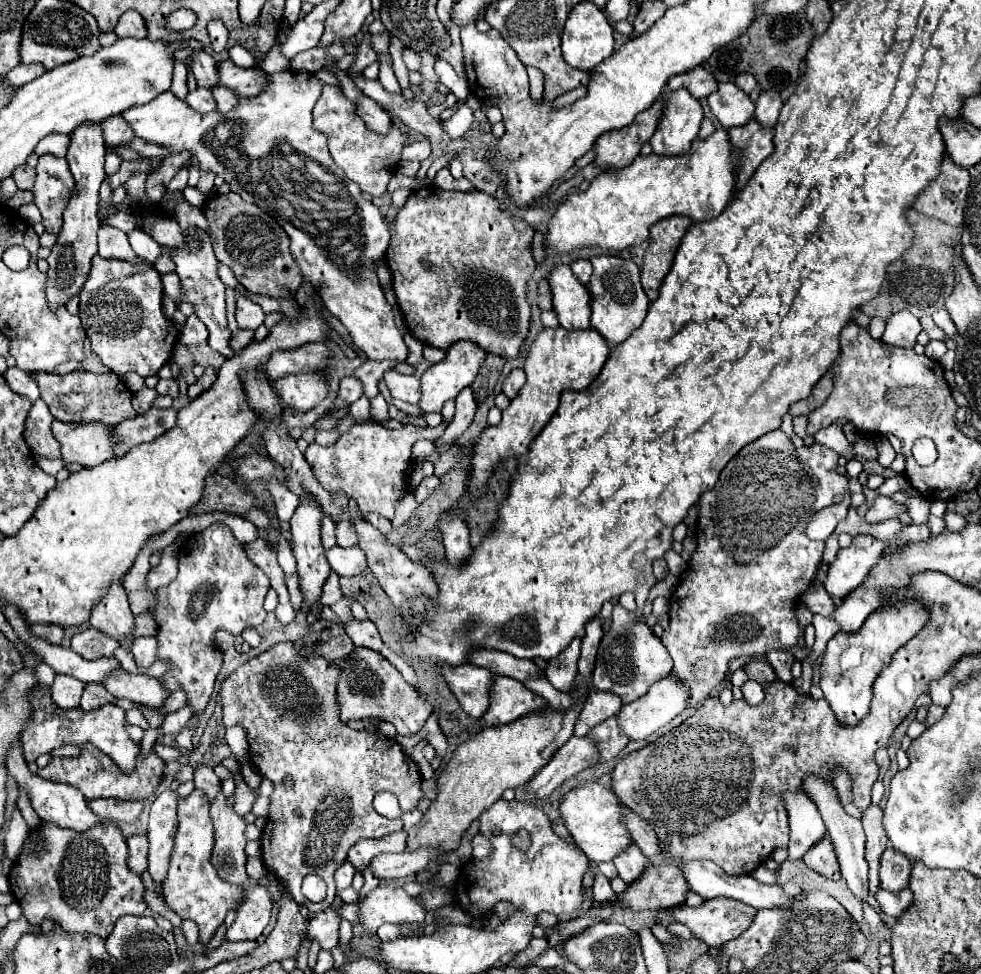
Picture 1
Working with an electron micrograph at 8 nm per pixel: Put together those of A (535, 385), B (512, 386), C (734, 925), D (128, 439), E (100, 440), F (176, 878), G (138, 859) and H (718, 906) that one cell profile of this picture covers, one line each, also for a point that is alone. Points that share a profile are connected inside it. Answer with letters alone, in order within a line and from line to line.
A
B
C H
D
E
F
G

